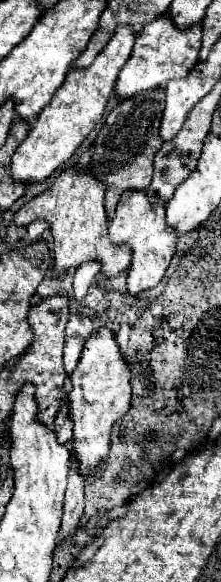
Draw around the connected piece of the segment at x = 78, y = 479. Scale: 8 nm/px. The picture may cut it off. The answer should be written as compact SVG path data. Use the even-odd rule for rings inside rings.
M70 456L70 472L68 472L68 488L64 500L64 516L60 526L60 538L74 536L78 528L78 520L84 512L84 476L80 474L80 464L76 456Z

